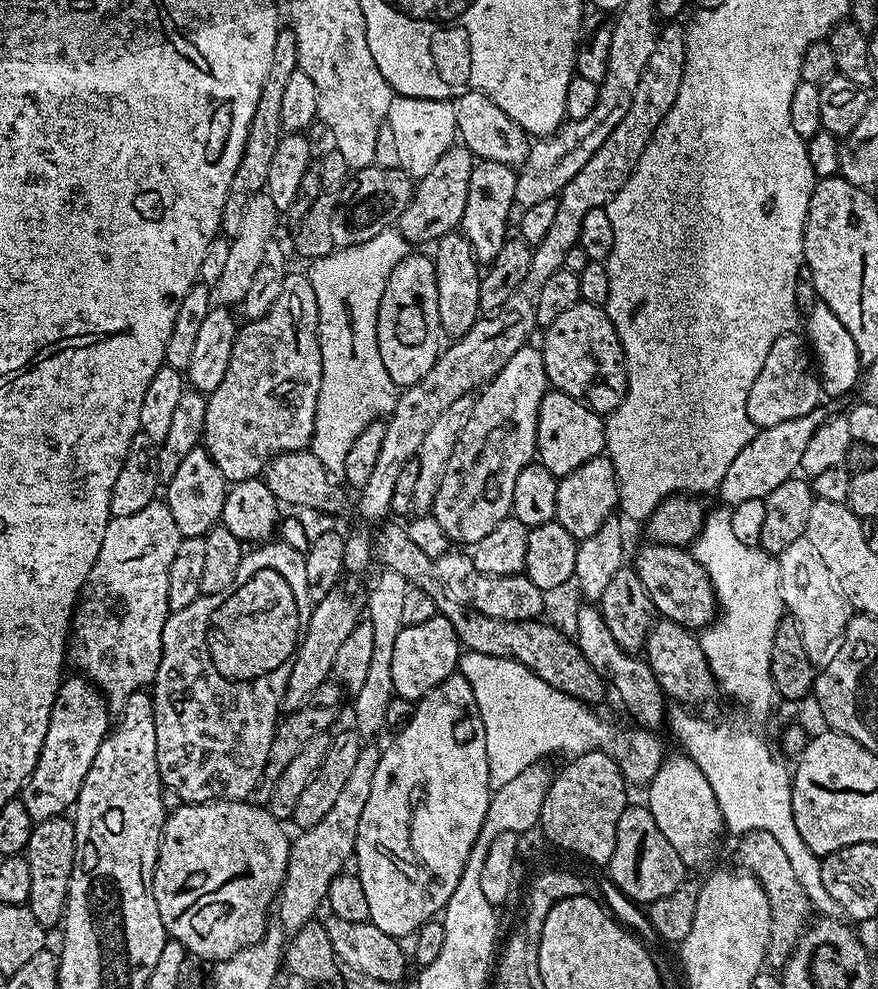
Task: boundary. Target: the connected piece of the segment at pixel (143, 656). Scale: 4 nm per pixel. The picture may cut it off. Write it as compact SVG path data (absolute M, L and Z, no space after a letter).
M164 502L147 504L138 514L113 516L108 521L102 550L98 550L98 558L94 558L94 566L76 602L66 660L100 689L109 705L122 706L130 694L147 689L156 681L162 658L162 630L170 615L170 568L181 543L178 526L174 526L174 514L170 514Z

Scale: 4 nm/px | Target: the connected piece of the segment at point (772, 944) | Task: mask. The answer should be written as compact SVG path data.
M764 830L750 831L741 835L739 840L736 848L737 867L755 877L767 892L771 910L771 938L768 940L766 960L771 967L777 966L778 968L787 963L791 957L790 952L797 947L802 932L800 924L807 918L808 912L811 913L812 908L804 899L804 891L794 875L786 850L779 845L778 838L774 834L769 834Z

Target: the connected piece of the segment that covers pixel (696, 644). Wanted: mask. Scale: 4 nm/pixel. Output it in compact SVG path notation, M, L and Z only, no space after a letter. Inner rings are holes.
M657 619L646 645L646 659L665 693L673 700L688 700L691 696L712 696L718 692L718 680L700 645L699 635L672 620Z

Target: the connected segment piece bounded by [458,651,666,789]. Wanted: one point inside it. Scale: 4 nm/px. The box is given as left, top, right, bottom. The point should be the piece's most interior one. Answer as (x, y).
(526, 719)

